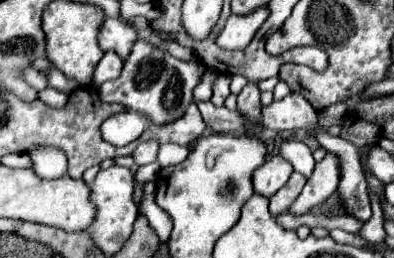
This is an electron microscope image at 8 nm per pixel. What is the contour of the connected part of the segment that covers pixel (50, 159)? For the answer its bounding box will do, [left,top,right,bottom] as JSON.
[29,146,67,178]

